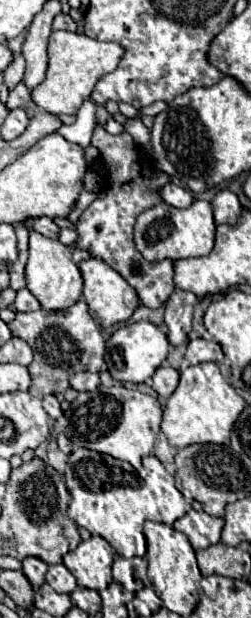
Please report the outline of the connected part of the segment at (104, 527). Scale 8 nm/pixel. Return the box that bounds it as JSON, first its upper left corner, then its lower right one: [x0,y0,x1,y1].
[65,448,191,558]

